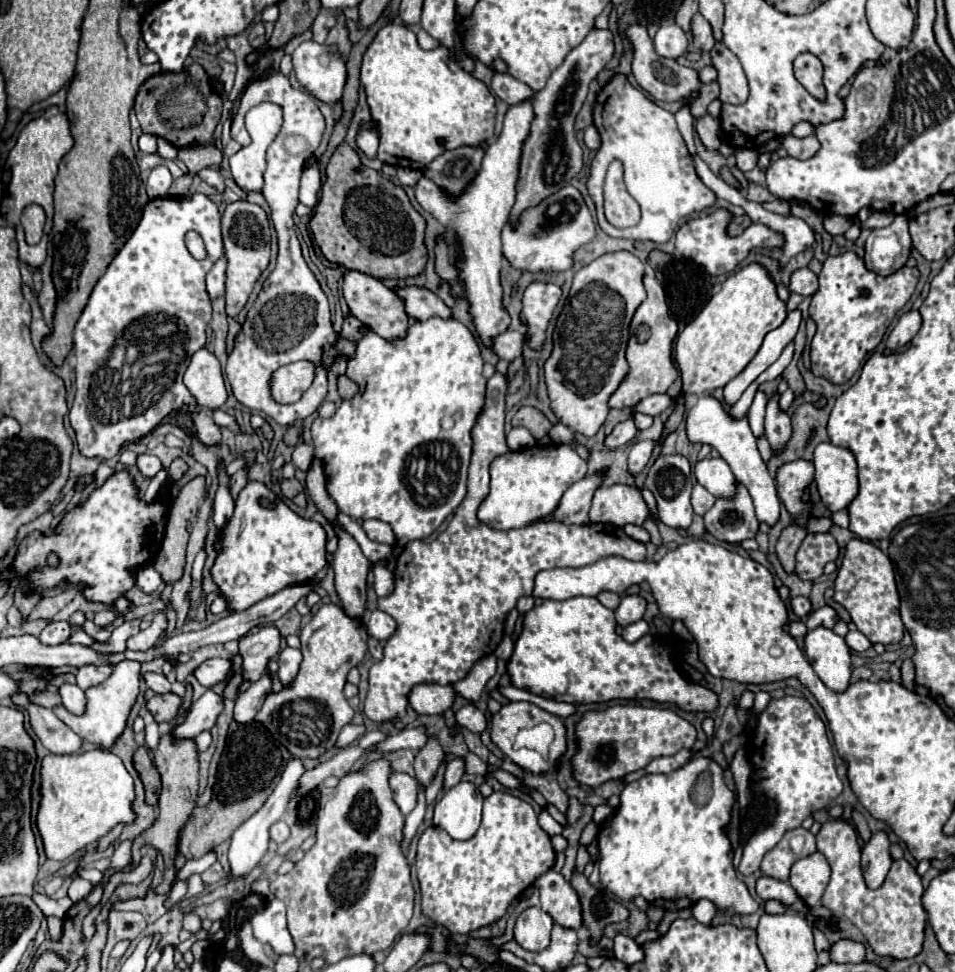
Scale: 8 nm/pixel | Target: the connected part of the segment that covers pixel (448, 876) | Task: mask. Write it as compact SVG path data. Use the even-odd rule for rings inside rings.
M497 791L485 799L481 827L471 839L455 841L441 827L435 825L427 827L421 833L415 867L421 887L423 913L429 915L435 923L447 927L451 933L467 935L469 931L497 923L507 913L511 901L519 897L527 887L531 887L539 875L547 873L553 867L553 863L555 851L551 847L551 839L539 827L537 813L533 811L533 807L507 791Z

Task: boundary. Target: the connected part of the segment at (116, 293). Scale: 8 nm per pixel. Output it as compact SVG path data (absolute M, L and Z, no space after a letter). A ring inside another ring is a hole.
M191 193L189 199L151 199L143 209L143 217L131 239L123 245L123 251L115 255L105 275L95 285L73 335L77 393L69 411L69 421L75 429L83 457L107 461L119 453L123 443L139 441L151 433L169 413L191 413L197 407L195 397L187 391L181 379L189 357L201 349L207 339L205 329L211 319L211 301L205 291L205 275L223 255L219 219L217 205L203 193ZM189 229L197 231L205 241L207 257L203 261L197 261L185 247L185 233Z

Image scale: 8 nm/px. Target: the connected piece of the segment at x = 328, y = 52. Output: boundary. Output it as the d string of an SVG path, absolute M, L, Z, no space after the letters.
M303 41L293 51L293 69L297 81L325 103L339 101L345 85L345 61L339 57L337 47Z

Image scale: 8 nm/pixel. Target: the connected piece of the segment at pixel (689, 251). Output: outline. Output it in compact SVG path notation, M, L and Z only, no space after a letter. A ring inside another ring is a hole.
M723 207L715 209L709 215L689 219L687 223L683 223L679 227L679 231L675 235L675 247L677 247L677 251L683 257L693 259L695 263L703 265L709 275L729 275L731 271L737 269L739 263L743 263L743 259L749 255L749 251L753 251L757 247L763 247L763 249L779 249L785 243L783 233L773 231L773 229L769 229L763 223L751 223L741 235L731 237L731 235L727 235L727 227L729 227L731 219L733 219L731 211L727 211Z

